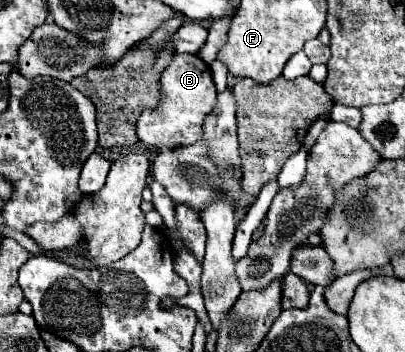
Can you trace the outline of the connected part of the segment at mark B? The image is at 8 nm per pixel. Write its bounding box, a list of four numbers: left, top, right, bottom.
[137,54,217,148]

